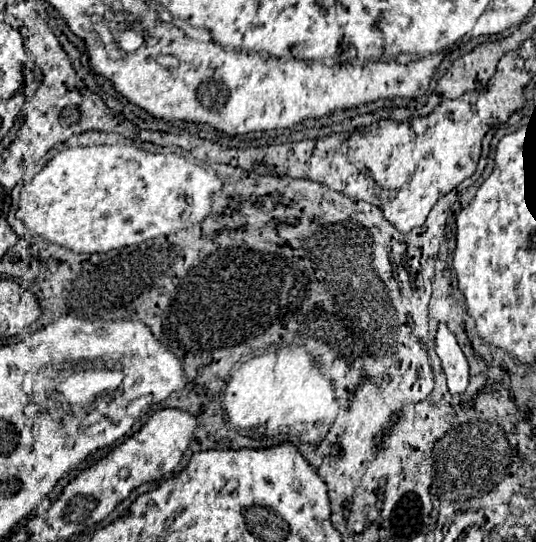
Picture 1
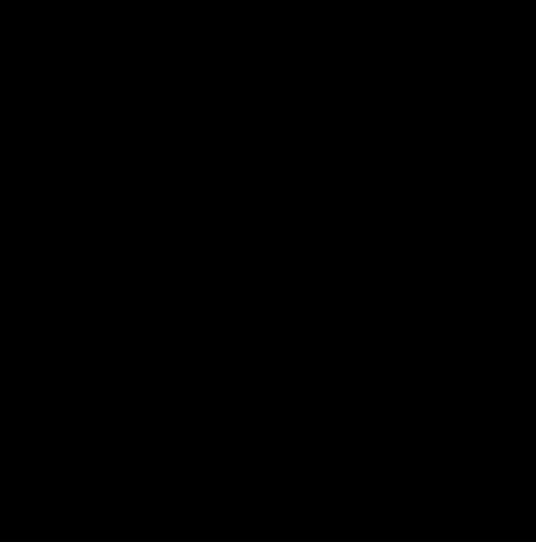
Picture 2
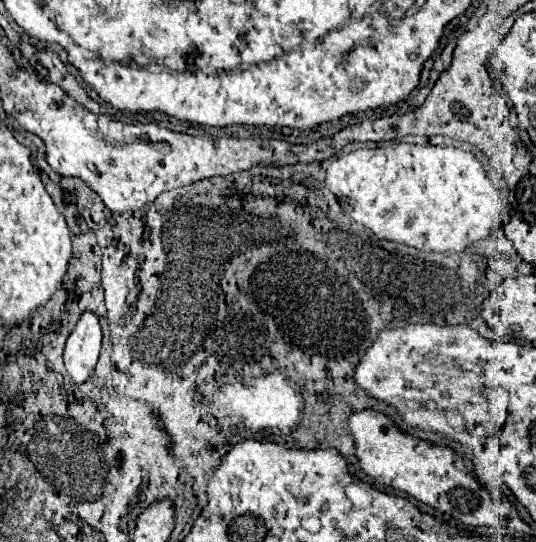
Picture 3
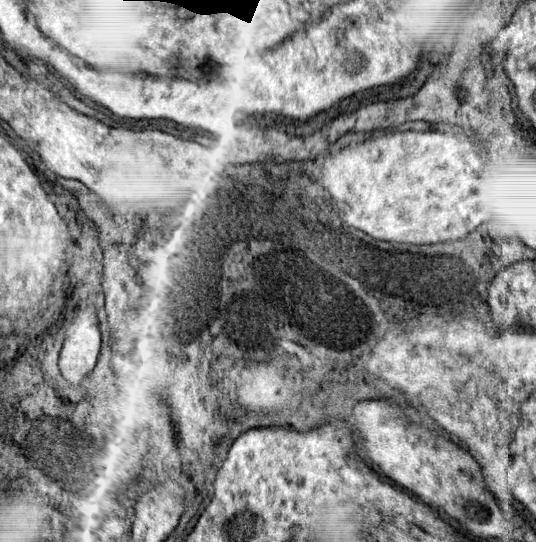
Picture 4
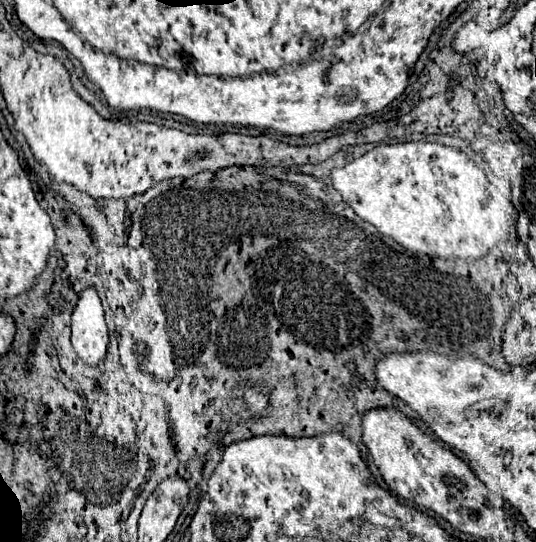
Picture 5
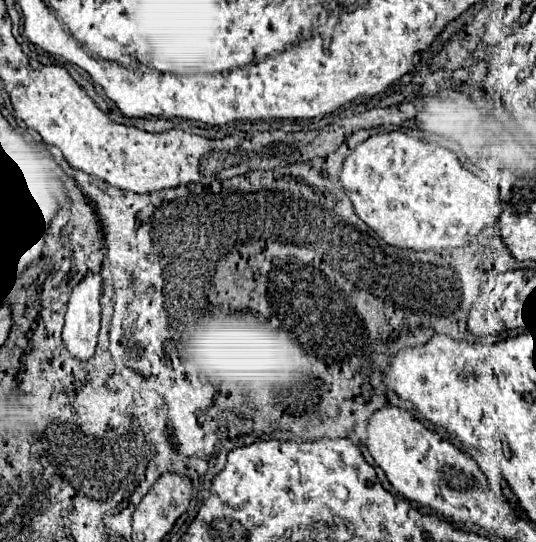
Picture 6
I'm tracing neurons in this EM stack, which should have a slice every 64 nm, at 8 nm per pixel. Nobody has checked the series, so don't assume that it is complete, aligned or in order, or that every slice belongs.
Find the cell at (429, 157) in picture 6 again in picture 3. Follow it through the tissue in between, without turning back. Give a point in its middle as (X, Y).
(437, 199)

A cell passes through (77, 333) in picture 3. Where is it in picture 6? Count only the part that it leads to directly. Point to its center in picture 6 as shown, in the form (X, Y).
(80, 335)

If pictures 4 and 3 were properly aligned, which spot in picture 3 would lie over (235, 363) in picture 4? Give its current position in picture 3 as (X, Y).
(231, 380)

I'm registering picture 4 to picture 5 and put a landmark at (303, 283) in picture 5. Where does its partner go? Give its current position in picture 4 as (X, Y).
(311, 289)

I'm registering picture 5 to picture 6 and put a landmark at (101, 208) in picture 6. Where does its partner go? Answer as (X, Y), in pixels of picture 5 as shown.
(89, 219)

